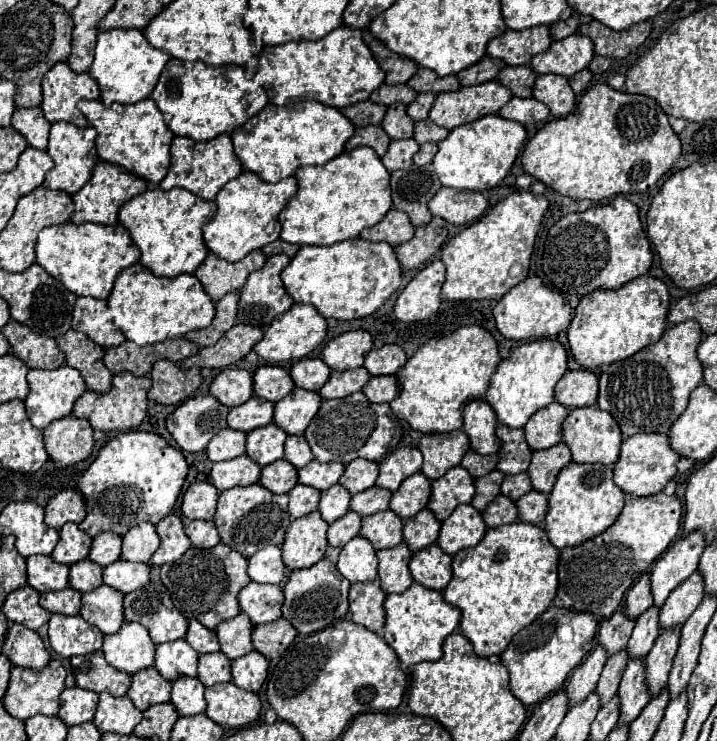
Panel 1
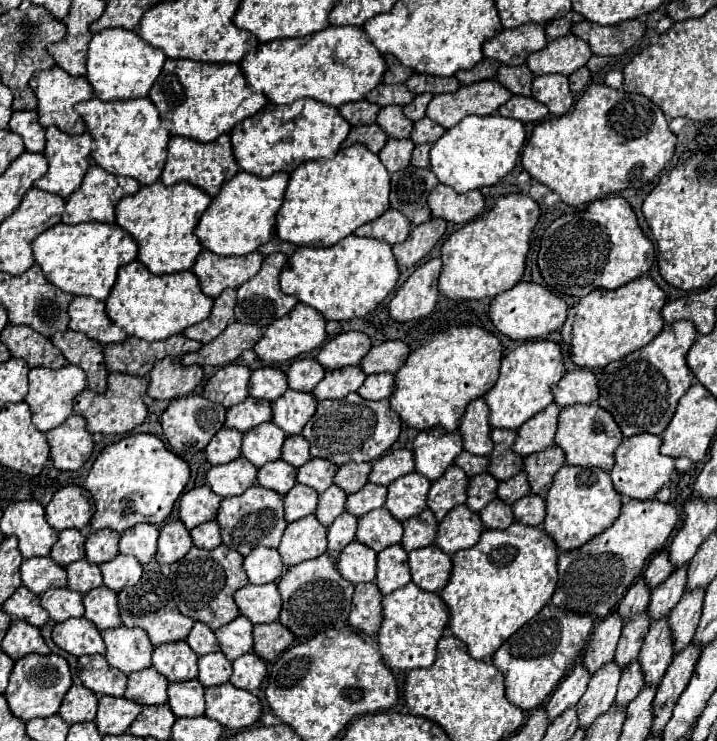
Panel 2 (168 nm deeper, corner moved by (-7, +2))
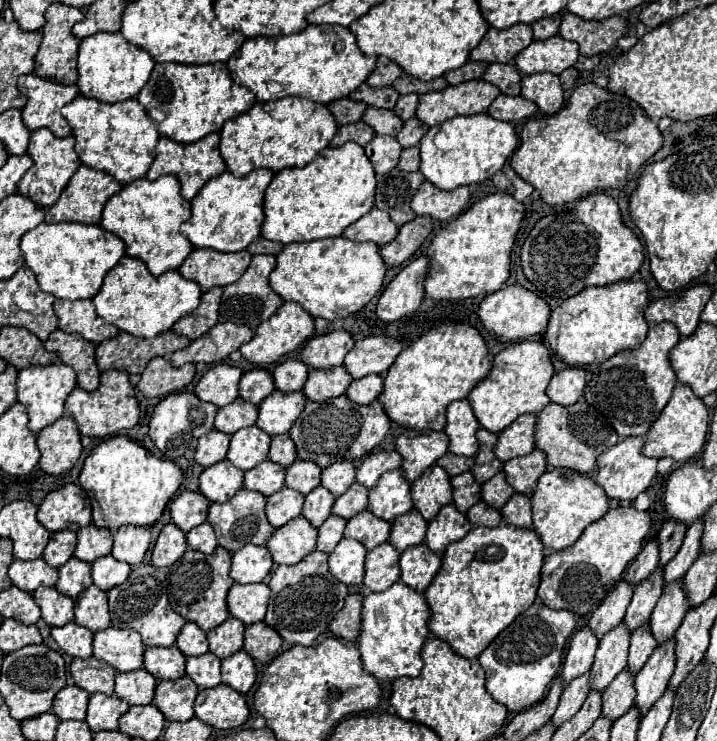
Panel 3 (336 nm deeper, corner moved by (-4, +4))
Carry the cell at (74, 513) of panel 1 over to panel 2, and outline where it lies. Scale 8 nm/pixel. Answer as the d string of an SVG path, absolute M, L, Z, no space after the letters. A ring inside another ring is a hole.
M65 486L53 494L51 502L45 508L45 518L51 528L67 530L87 528L91 516L95 512L93 500L81 486Z

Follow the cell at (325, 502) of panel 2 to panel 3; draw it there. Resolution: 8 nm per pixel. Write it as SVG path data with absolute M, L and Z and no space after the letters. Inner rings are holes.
M316 486L310 494L304 496L302 516L304 516L314 528L318 528L318 526L330 516L332 504L334 504L334 496L332 496L328 490L324 490L324 486Z

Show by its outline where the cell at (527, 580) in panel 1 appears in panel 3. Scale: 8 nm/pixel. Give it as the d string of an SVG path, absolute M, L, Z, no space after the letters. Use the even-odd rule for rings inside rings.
M512 524L472 528L466 538L452 542L442 556L442 568L424 592L432 614L430 632L448 642L462 658L476 658L500 630L534 602L544 560L542 548L534 530Z

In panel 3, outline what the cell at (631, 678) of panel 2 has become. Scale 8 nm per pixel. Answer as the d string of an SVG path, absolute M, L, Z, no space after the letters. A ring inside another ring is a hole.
M648 620L644 626L640 626L640 628L636 628L632 632L628 668L636 674L644 666L644 662L648 660L648 656L654 652L656 646L658 646L658 642L656 642L656 638L650 632L650 620Z

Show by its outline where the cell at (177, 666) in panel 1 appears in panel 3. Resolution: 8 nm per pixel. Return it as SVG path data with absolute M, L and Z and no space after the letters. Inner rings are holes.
M146 648L144 650L144 670L154 678L182 678L186 668L186 656L176 648Z

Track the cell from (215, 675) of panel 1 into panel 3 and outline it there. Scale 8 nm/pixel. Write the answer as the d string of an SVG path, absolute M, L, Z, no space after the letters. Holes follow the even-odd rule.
M212 652L190 656L186 660L186 674L198 688L214 688L220 684L220 660Z

